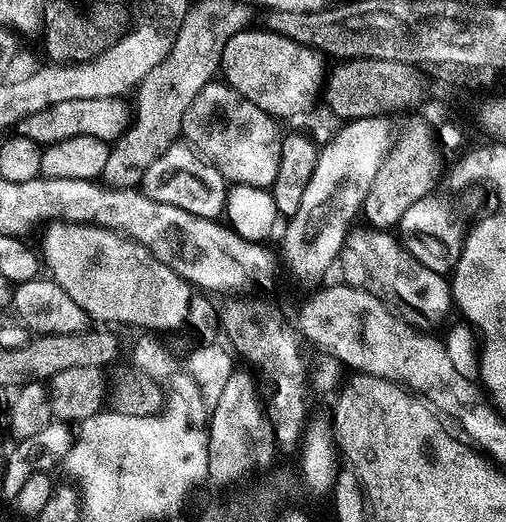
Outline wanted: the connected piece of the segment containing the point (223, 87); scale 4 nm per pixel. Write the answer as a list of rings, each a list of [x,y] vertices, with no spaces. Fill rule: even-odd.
[[[212,81],[188,105],[182,122],[182,135],[195,151],[210,162],[223,175],[227,184],[271,188],[276,181],[276,172],[280,169],[280,145],[283,132],[278,131],[279,120],[248,101],[237,89],[225,81]]]

